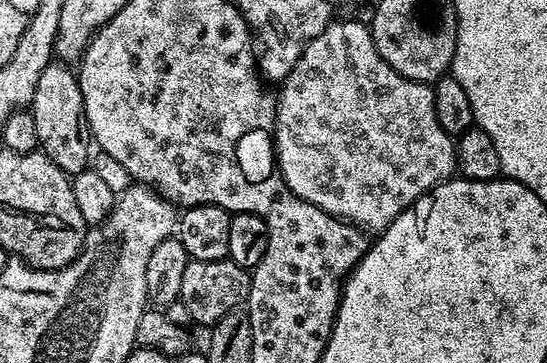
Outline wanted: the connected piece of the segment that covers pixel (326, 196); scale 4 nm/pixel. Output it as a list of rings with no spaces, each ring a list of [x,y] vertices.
[[[346,20],[332,21],[317,35],[304,45],[303,51],[299,54],[297,64],[289,72],[289,76],[283,79],[281,89],[277,94],[277,105],[275,107],[275,128],[273,131],[273,141],[275,144],[275,157],[279,172],[283,179],[287,181],[290,188],[301,200],[321,208],[327,214],[332,214],[334,218],[342,218],[345,222],[353,222],[364,231],[382,232],[386,230],[388,224],[401,212],[405,212],[421,195],[427,194],[434,186],[447,181],[456,173],[457,163],[455,160],[456,139],[437,124],[437,112],[433,104],[434,89],[428,83],[414,82],[405,76],[401,76],[377,52],[377,48],[371,39],[371,32],[368,27],[348,22]]]

